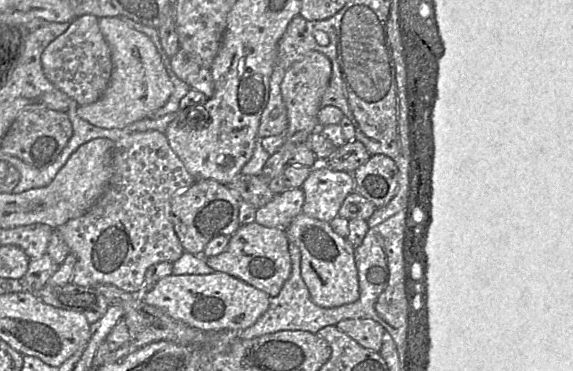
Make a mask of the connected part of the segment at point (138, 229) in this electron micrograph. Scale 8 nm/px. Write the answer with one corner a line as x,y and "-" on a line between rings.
155,130
136,132
114,142
112,167
109,185
99,200
84,215
54,230
61,234
77,258
71,283
82,287
112,284
121,290
140,294
146,270
151,265
174,263
184,253
171,221
170,202
176,193
191,186
194,179
171,149
165,133

